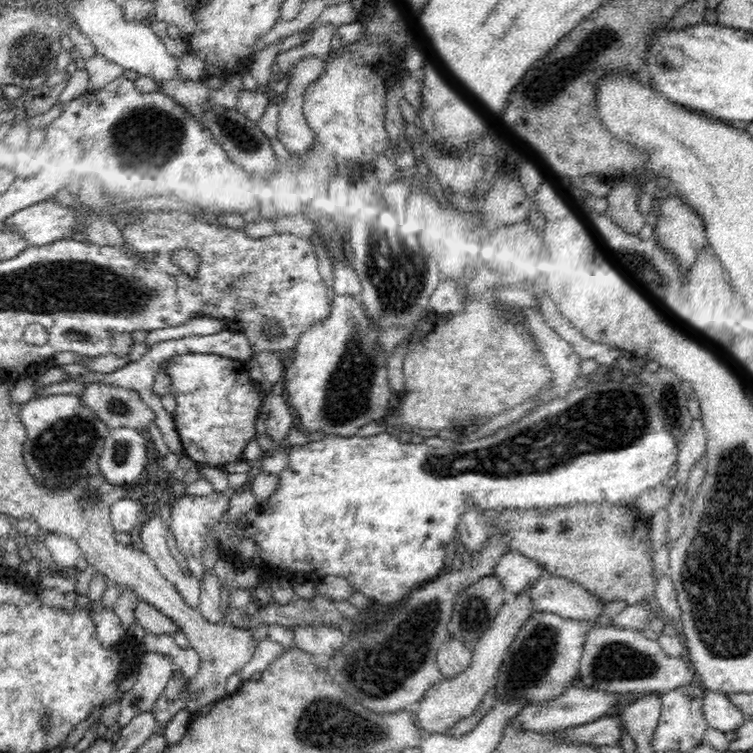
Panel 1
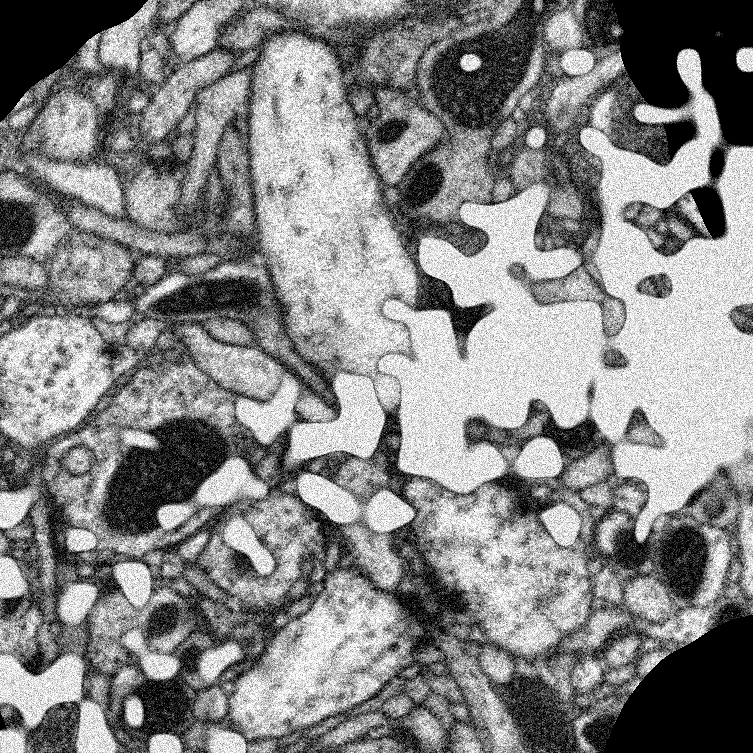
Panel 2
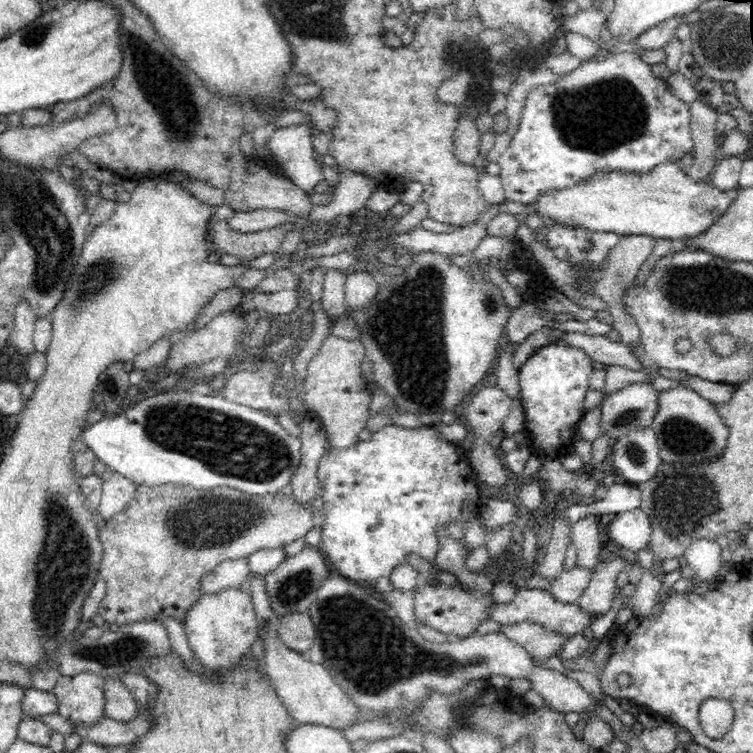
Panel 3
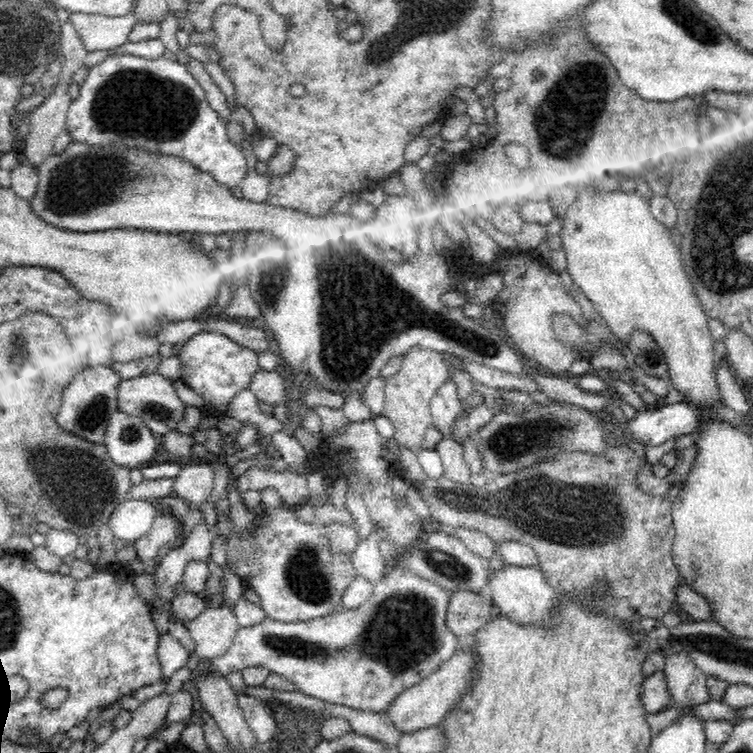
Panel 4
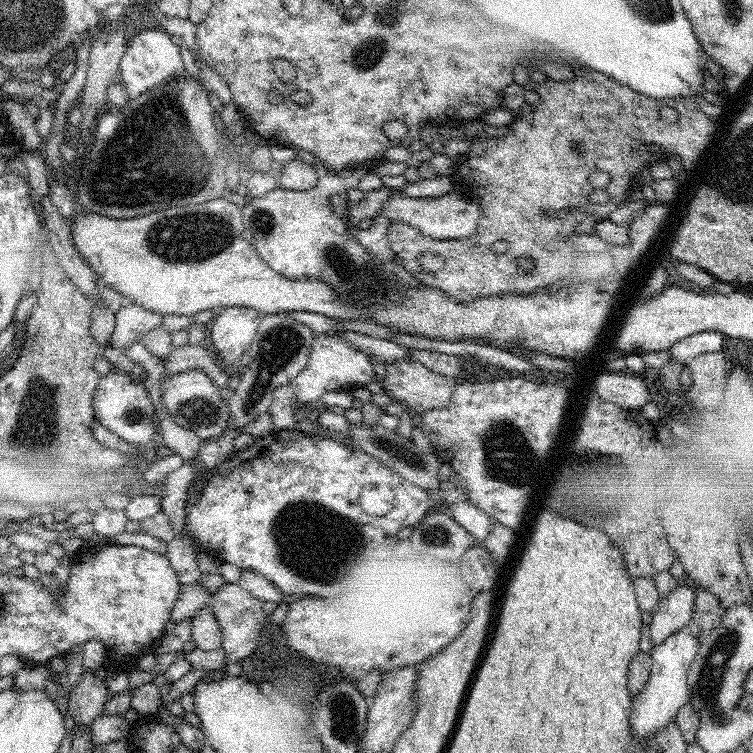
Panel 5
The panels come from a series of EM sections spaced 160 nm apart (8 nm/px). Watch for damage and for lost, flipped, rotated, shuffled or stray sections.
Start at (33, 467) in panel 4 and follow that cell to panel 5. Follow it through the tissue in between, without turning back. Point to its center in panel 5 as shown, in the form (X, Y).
(38, 411)

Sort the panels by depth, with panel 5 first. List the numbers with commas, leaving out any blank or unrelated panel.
5, 4, 3, 1, 2

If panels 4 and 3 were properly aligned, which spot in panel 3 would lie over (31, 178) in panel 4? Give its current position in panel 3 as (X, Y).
(713, 175)

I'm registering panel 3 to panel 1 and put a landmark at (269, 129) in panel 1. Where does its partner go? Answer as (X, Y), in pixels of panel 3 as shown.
(485, 135)

